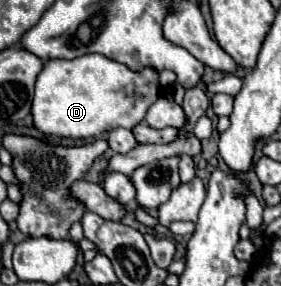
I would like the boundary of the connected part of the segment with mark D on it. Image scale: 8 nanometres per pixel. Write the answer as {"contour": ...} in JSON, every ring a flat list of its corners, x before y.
{"contour":[[96,54,80,56,80,60,48,60,36,78,36,92,32,100,34,128,42,134,52,134,58,138,98,138,114,128,134,128,140,124,148,106,160,96,164,96,164,90,158,88,158,72,152,72,150,68,144,72,128,72,124,64,104,60,104,56]]}

